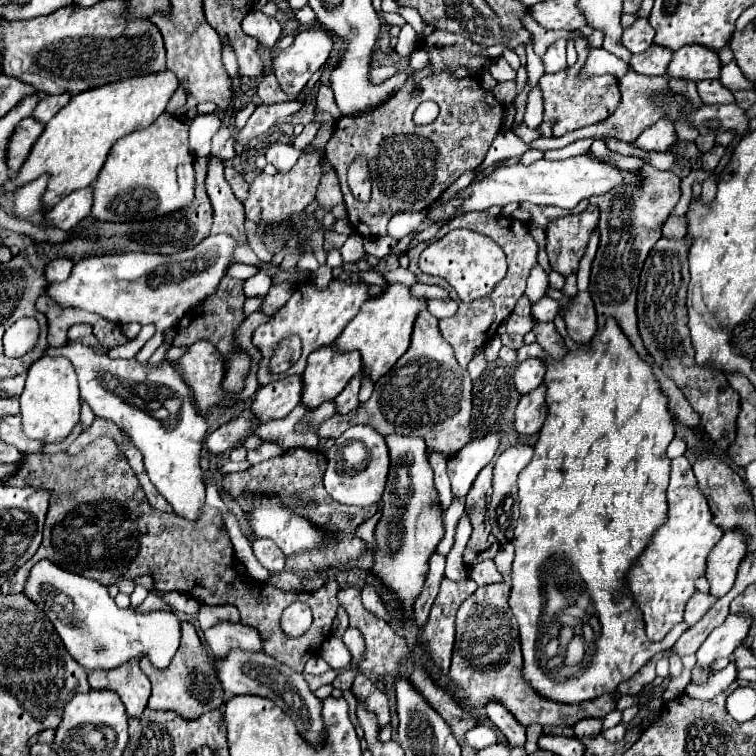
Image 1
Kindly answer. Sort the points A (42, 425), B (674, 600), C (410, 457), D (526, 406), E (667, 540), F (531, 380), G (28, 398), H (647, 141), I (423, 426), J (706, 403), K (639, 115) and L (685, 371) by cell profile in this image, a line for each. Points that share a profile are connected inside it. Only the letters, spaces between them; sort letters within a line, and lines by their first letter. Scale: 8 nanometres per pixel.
A G
B E
C
D
F
H
I
J L
K

